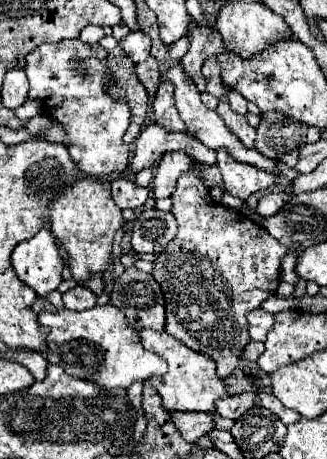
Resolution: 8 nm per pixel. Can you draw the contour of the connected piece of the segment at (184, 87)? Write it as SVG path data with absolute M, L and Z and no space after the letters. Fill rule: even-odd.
M173 66L173 68L169 68L167 74L165 74L165 78L171 80L171 82L175 84L175 102L177 102L177 110L179 110L183 122L185 122L185 130L187 130L187 134L195 136L201 144L205 144L205 146L209 146L209 148L213 148L213 150L219 150L219 148L227 150L229 156L235 158L237 162L247 162L249 166L255 166L255 168L265 170L265 172L271 172L271 174L275 174L275 176L281 174L279 168L275 166L275 162L273 162L271 158L263 156L263 154L257 152L255 148L245 148L245 146L239 142L239 138L235 138L235 134L225 126L225 122L219 118L219 114L217 114L215 110L209 110L209 108L201 102L201 98L199 98L199 90L195 90L195 84L187 80L187 76L183 74L183 68L181 68L181 66Z

